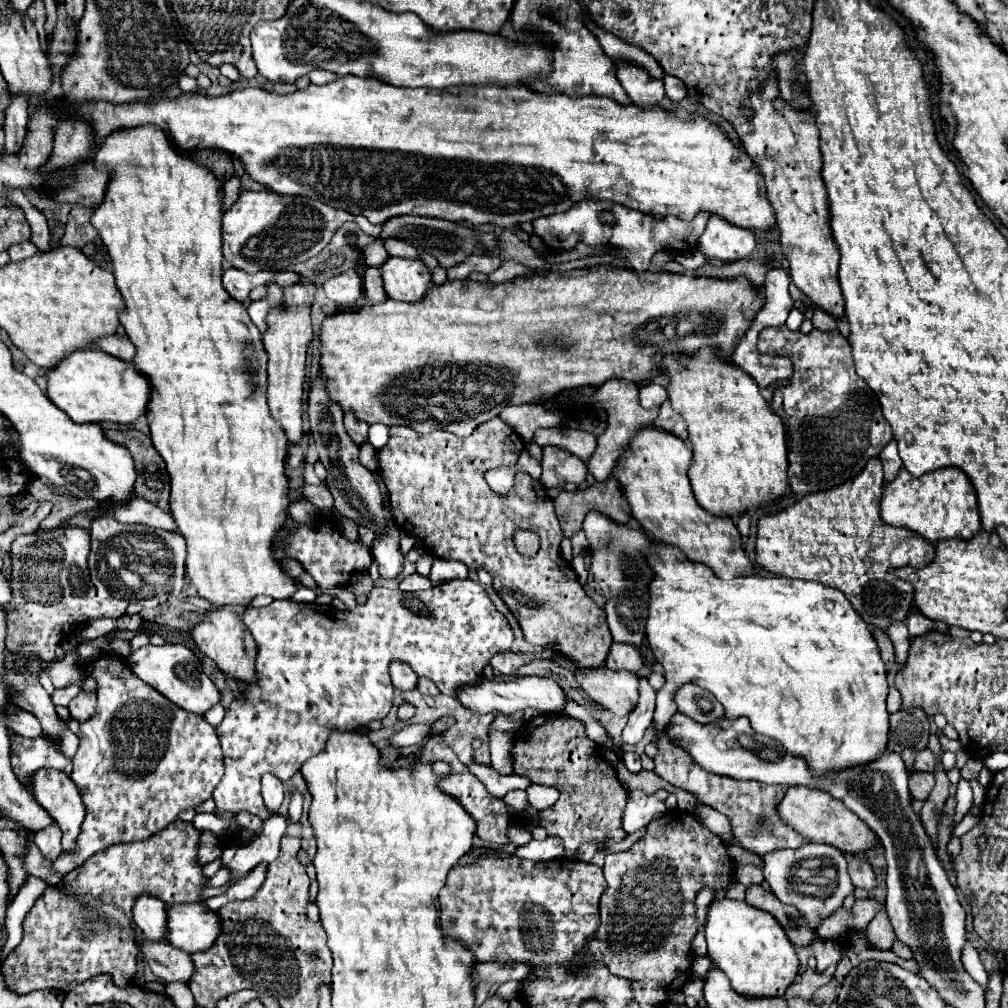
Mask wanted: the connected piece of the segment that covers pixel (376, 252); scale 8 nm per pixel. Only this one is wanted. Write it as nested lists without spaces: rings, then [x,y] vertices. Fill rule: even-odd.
[[[371,242],[363,248],[363,254],[365,254],[365,262],[369,266],[383,266],[387,260],[389,260],[389,252],[383,248],[381,242]]]

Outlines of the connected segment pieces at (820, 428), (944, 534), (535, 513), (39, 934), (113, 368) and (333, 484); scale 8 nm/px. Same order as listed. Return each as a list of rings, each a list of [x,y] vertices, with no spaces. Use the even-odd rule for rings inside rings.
[[[787,326],[763,328],[757,340],[757,350],[761,354],[785,354],[793,362],[793,374],[789,376],[787,384],[773,392],[771,408],[785,424],[789,448],[789,486],[795,494],[805,496],[851,480],[865,468],[867,460],[879,456],[887,442],[893,438],[891,426],[881,414],[881,404],[875,392],[855,374],[851,346],[839,330],[821,332],[813,328],[809,334],[803,334],[801,330],[793,332]]]
[[[901,468],[897,478],[893,482],[887,482],[883,488],[881,518],[891,526],[913,528],[933,544],[945,538],[969,540],[981,530],[977,494],[967,474],[959,468],[941,468],[919,478]]]
[[[493,418],[493,420],[487,420],[487,422],[479,424],[479,426],[473,430],[473,434],[467,436],[467,438],[461,438],[461,436],[451,434],[451,432],[447,432],[447,430],[433,430],[433,432],[429,432],[429,434],[419,434],[419,432],[415,432],[415,430],[409,428],[409,426],[390,427],[389,440],[386,446],[378,453],[378,465],[383,480],[385,481],[384,484],[388,489],[388,499],[391,508],[393,508],[395,524],[399,526],[401,532],[405,532],[405,534],[413,536],[415,540],[419,540],[419,542],[425,546],[425,552],[431,554],[433,558],[459,560],[459,562],[463,562],[467,568],[473,568],[473,570],[485,568],[485,570],[493,576],[493,588],[499,592],[499,596],[505,600],[505,604],[507,604],[509,610],[515,614],[517,622],[521,624],[521,630],[523,630],[527,642],[539,644],[539,646],[545,646],[545,644],[549,644],[549,642],[555,642],[555,650],[559,650],[563,656],[575,660],[579,668],[595,668],[595,666],[601,666],[601,664],[605,662],[607,652],[609,652],[609,646],[611,646],[611,632],[609,632],[607,622],[605,622],[605,612],[599,610],[597,604],[585,594],[585,590],[583,590],[581,584],[577,582],[577,576],[575,576],[571,564],[567,564],[567,562],[561,558],[561,554],[559,554],[559,544],[561,544],[561,540],[563,540],[563,532],[561,532],[559,520],[557,520],[555,510],[553,510],[553,500],[547,498],[545,488],[543,488],[539,482],[535,482],[527,472],[517,472],[517,474],[515,474],[515,486],[513,486],[507,494],[497,494],[497,492],[493,492],[493,490],[487,486],[487,482],[485,482],[485,472],[487,472],[487,470],[491,470],[491,468],[495,468],[495,466],[513,466],[513,464],[517,462],[521,450],[523,450],[523,440],[521,440],[521,436],[517,436],[515,430],[513,430],[511,426],[505,426],[505,422],[499,420],[499,418]],[[517,528],[533,530],[533,532],[541,538],[541,548],[539,548],[539,552],[537,552],[533,558],[521,556],[521,554],[515,550],[515,546],[513,546],[513,532],[515,532]]]
[[[175,820],[143,844],[117,844],[105,852],[97,852],[91,856],[91,860],[65,876],[65,888],[47,888],[23,920],[21,944],[1,962],[1,974],[7,988],[17,994],[29,994],[39,988],[69,992],[77,984],[97,974],[109,974],[119,988],[131,986],[139,956],[139,940],[133,924],[133,904],[141,894],[157,896],[167,906],[201,902],[201,894],[209,878],[203,876],[203,864],[197,860],[199,840],[201,830],[197,830],[191,822]]]
[[[85,348],[61,360],[61,364],[49,372],[47,382],[47,398],[79,424],[105,420],[131,424],[147,414],[151,392],[153,386],[149,378],[137,372],[131,362],[117,360],[97,348]]]
[[[317,368],[317,376],[311,382],[309,398],[307,398],[307,414],[311,424],[311,434],[317,444],[319,460],[327,468],[325,484],[331,490],[335,498],[335,510],[339,510],[345,518],[353,520],[357,526],[367,526],[373,532],[381,532],[383,522],[387,518],[387,512],[383,508],[383,496],[379,492],[379,486],[371,474],[361,462],[359,462],[359,444],[351,440],[343,426],[343,412],[341,406],[335,400],[329,400],[329,392],[325,386],[325,376],[321,368]]]

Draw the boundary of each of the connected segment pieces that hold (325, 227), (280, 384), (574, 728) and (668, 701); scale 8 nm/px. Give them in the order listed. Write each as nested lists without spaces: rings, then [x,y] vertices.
[[[273,190],[241,192],[239,200],[223,214],[223,256],[233,268],[243,270],[247,274],[253,274],[259,270],[281,270],[281,268],[287,270],[295,264],[301,264],[301,262],[317,256],[327,246],[333,232],[347,221],[356,222],[363,232],[374,238],[382,232],[380,225],[371,224],[364,216],[331,208],[323,202],[317,202],[317,200],[311,200],[305,196],[283,196]]]
[[[293,284],[283,288],[285,296],[281,306],[287,308],[287,312],[281,312],[275,308],[267,316],[269,332],[263,336],[265,350],[269,354],[269,390],[267,390],[267,402],[269,410],[275,422],[283,426],[283,432],[289,440],[289,444],[297,444],[305,432],[303,432],[303,384],[305,384],[305,360],[307,360],[307,346],[313,338],[311,330],[311,302],[315,294],[315,284],[303,286],[303,284]]]
[[[565,714],[537,716],[537,718],[529,720],[521,728],[521,732],[515,736],[511,754],[513,754],[513,772],[515,774],[529,778],[533,784],[555,786],[561,792],[559,800],[551,808],[547,808],[539,814],[539,818],[541,818],[539,824],[547,830],[547,834],[555,834],[563,840],[565,858],[575,858],[577,846],[583,842],[601,844],[601,846],[609,848],[611,844],[619,844],[627,838],[627,832],[623,830],[621,824],[623,824],[623,814],[625,814],[625,806],[629,800],[629,792],[617,780],[615,768],[607,760],[601,758],[599,746],[587,738],[585,724],[581,720],[569,718]]]
[[[667,546],[667,554],[657,554],[651,552],[649,556],[649,566],[655,572],[655,580],[649,584],[649,596],[651,596],[651,606],[649,606],[649,618],[647,618],[647,640],[649,646],[657,658],[657,662],[663,664],[665,668],[665,686],[657,692],[657,710],[655,710],[655,720],[653,728],[655,734],[665,732],[671,716],[673,716],[673,692],[685,684],[693,682],[705,690],[709,690],[725,708],[727,718],[739,718],[747,716],[751,720],[751,726],[755,732],[765,734],[773,740],[777,740],[789,754],[805,758],[809,764],[809,772],[813,776],[825,776],[825,774],[837,774],[855,766],[865,766],[879,756],[887,752],[887,740],[889,740],[889,710],[887,710],[887,670],[885,662],[881,658],[881,652],[877,648],[875,638],[871,636],[867,624],[863,618],[853,610],[851,602],[839,592],[837,588],[823,586],[821,582],[807,582],[807,580],[795,580],[795,578],[785,578],[785,576],[749,576],[749,578],[735,578],[735,580],[721,580],[715,576],[715,572],[705,566],[689,560],[683,552]]]

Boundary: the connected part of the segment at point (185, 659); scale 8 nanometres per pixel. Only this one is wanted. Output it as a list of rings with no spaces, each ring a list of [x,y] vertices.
[[[163,644],[163,646],[143,646],[137,652],[133,652],[127,658],[131,670],[149,686],[159,690],[165,698],[169,698],[179,708],[193,712],[193,714],[205,714],[211,706],[219,702],[219,692],[215,684],[207,678],[207,674],[201,668],[199,656],[189,650],[183,644]]]

